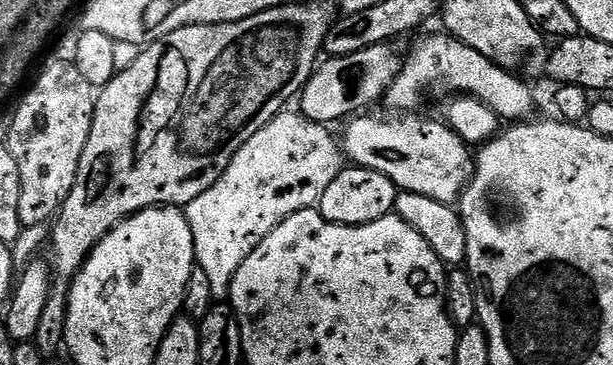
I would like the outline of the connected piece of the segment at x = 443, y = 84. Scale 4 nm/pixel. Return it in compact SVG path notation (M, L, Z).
M438 33L421 39L402 59L399 75L395 77L385 95L385 102L392 106L392 111L418 111L419 105L426 100L427 93L434 86L440 86L443 90L453 90L451 92L479 98L503 120L523 120L530 115L527 113L530 112L535 98L521 79L511 75L514 73L510 69L489 61L481 56L481 52L461 44L446 33Z

